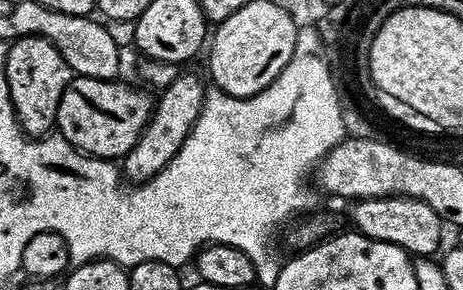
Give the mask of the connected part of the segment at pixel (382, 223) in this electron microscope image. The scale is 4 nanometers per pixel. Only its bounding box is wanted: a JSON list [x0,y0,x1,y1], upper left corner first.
[352,195,443,257]

